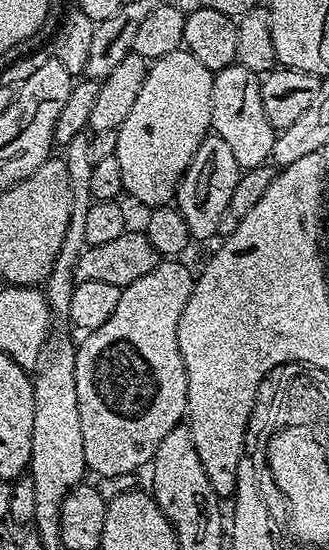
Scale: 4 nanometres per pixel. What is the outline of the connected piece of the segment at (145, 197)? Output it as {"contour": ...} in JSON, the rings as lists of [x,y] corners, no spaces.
{"contour":[[[182,47],[171,51],[167,55],[156,58],[148,66],[145,74],[145,82],[139,91],[139,95],[135,99],[131,112],[127,115],[127,119],[123,119],[121,128],[116,130],[118,135],[118,147],[115,156],[119,159],[119,167],[123,171],[123,190],[126,194],[130,193],[137,201],[142,201],[145,207],[156,207],[159,205],[170,204],[174,200],[178,185],[181,184],[181,177],[187,171],[187,167],[191,163],[191,159],[195,155],[195,151],[203,143],[205,137],[210,136],[213,120],[211,119],[211,87],[213,86],[214,70],[203,67],[203,63],[199,63],[199,59],[195,59],[195,55],[191,55],[189,50]]]}

